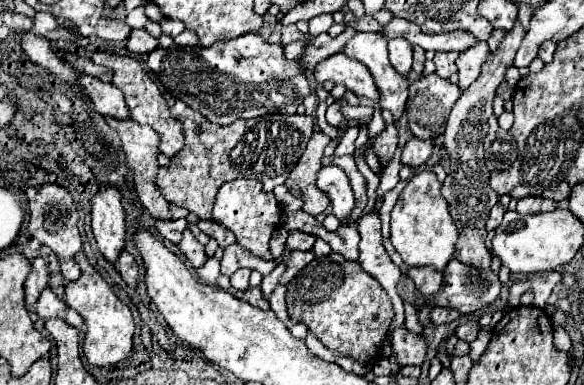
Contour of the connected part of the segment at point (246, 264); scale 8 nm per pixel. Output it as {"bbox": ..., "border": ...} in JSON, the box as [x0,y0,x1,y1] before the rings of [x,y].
{"bbox":[221,244,276,276],"border":[[[233,244],[225,250],[223,258],[221,258],[221,274],[231,276],[235,274],[239,268],[249,268],[259,271],[262,276],[266,276],[276,267],[274,260],[266,261],[256,256],[249,256],[245,248],[241,248],[239,244]]]}

